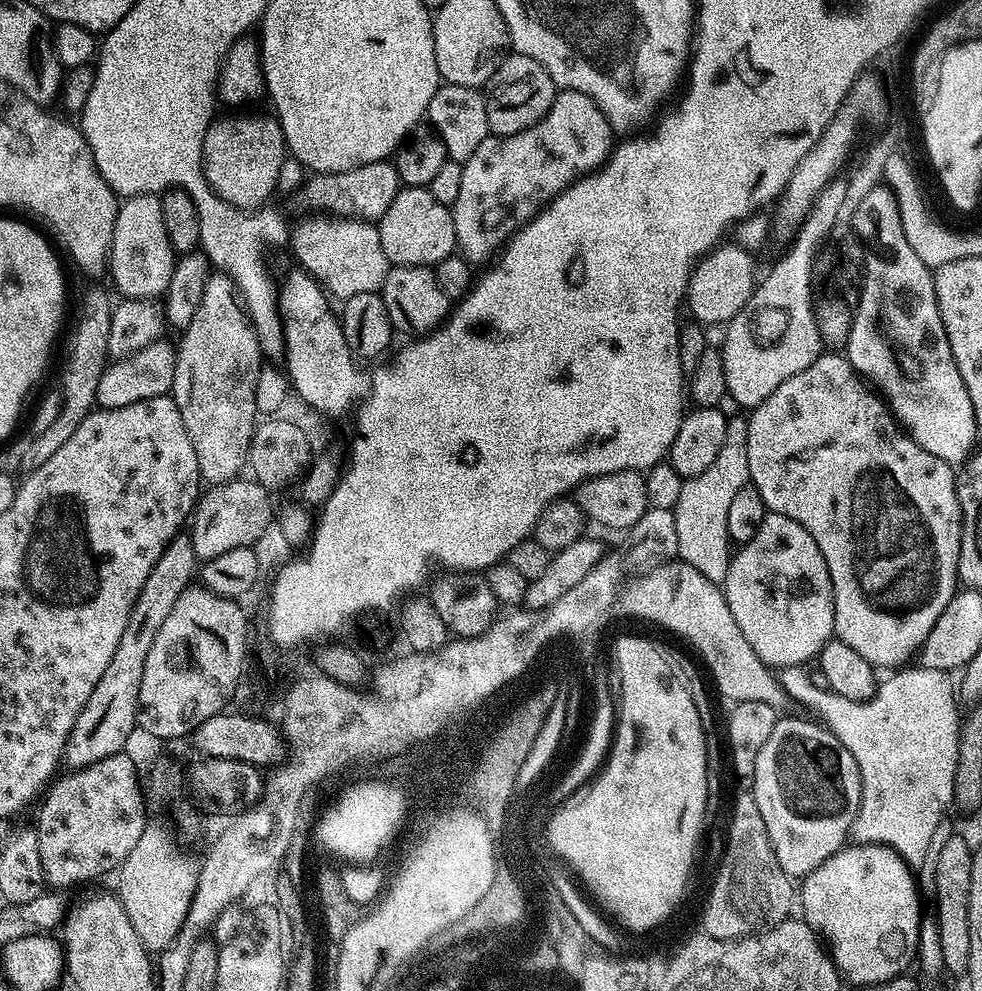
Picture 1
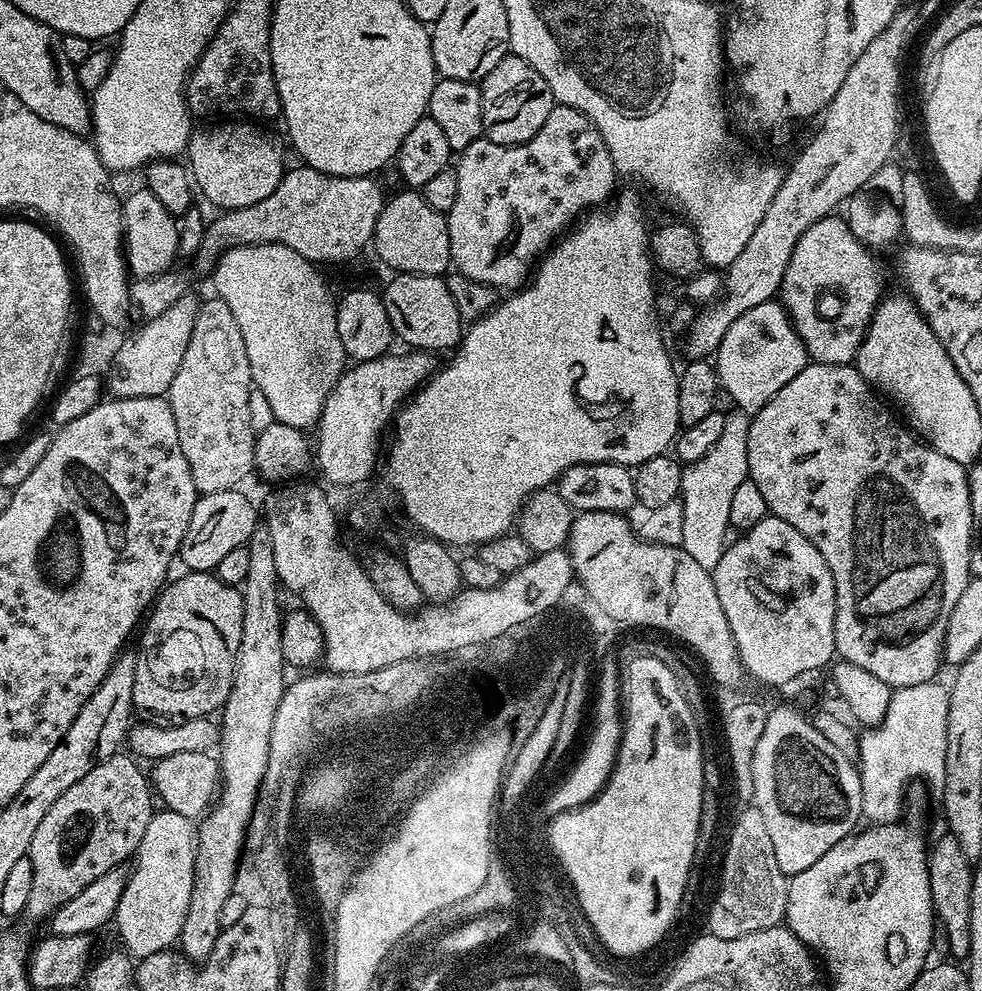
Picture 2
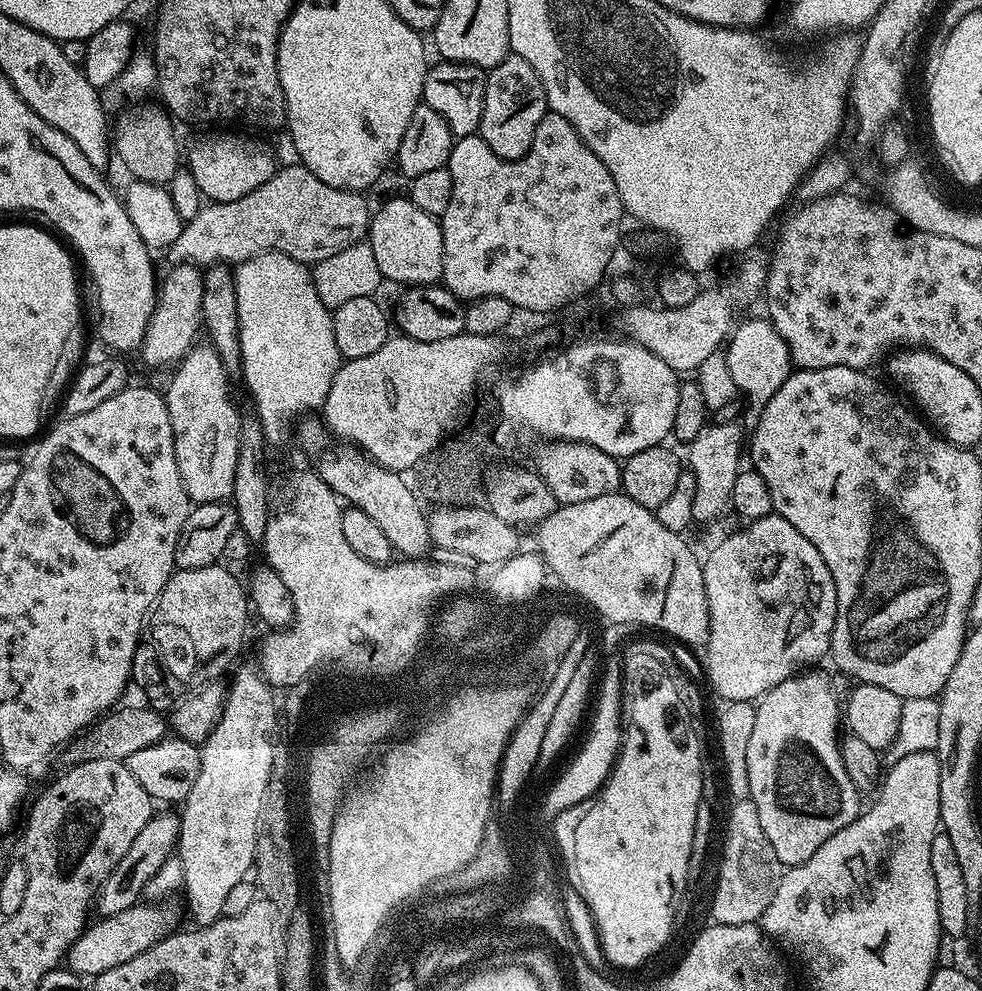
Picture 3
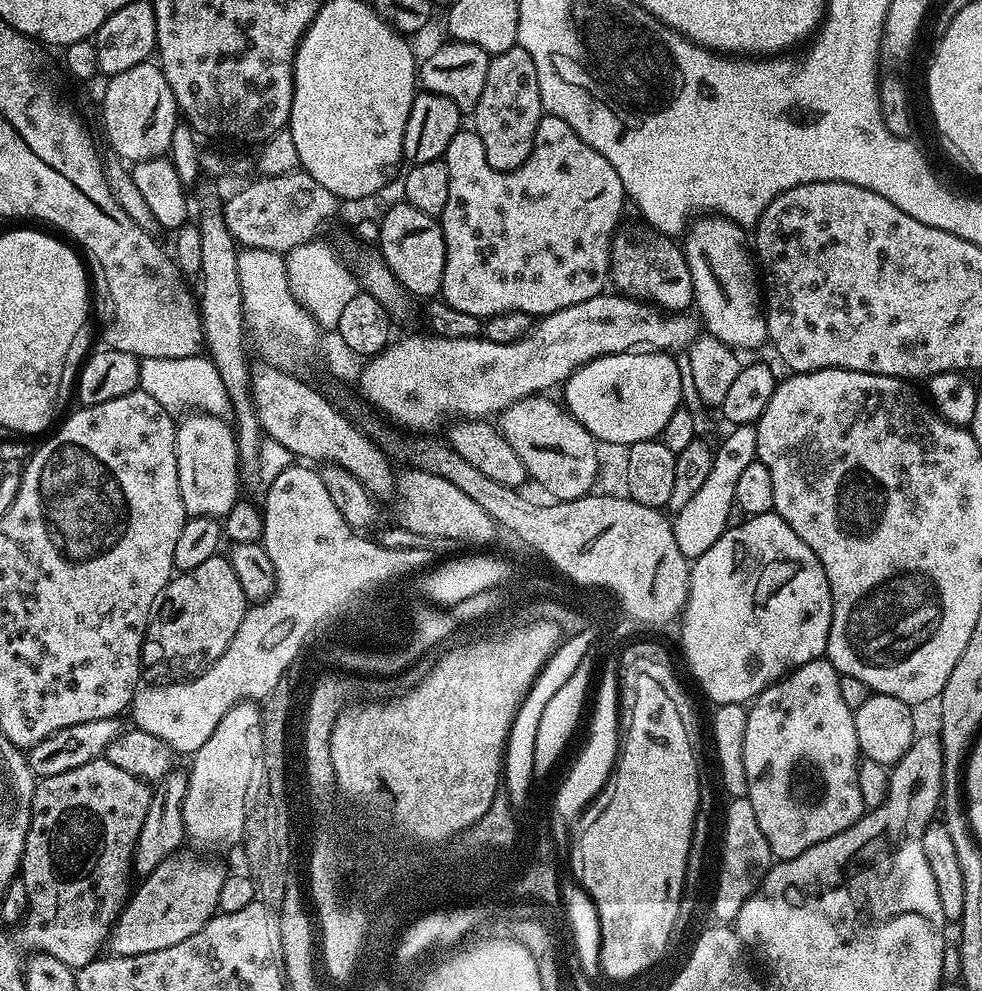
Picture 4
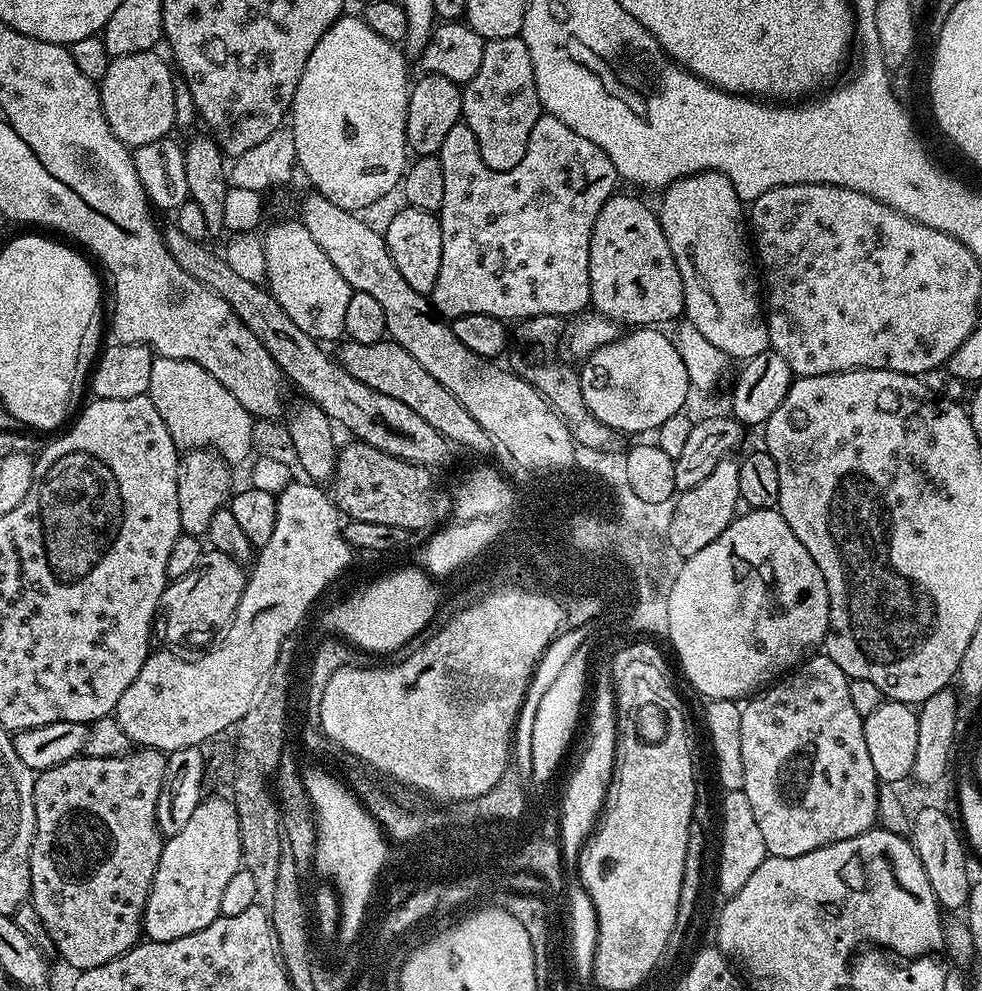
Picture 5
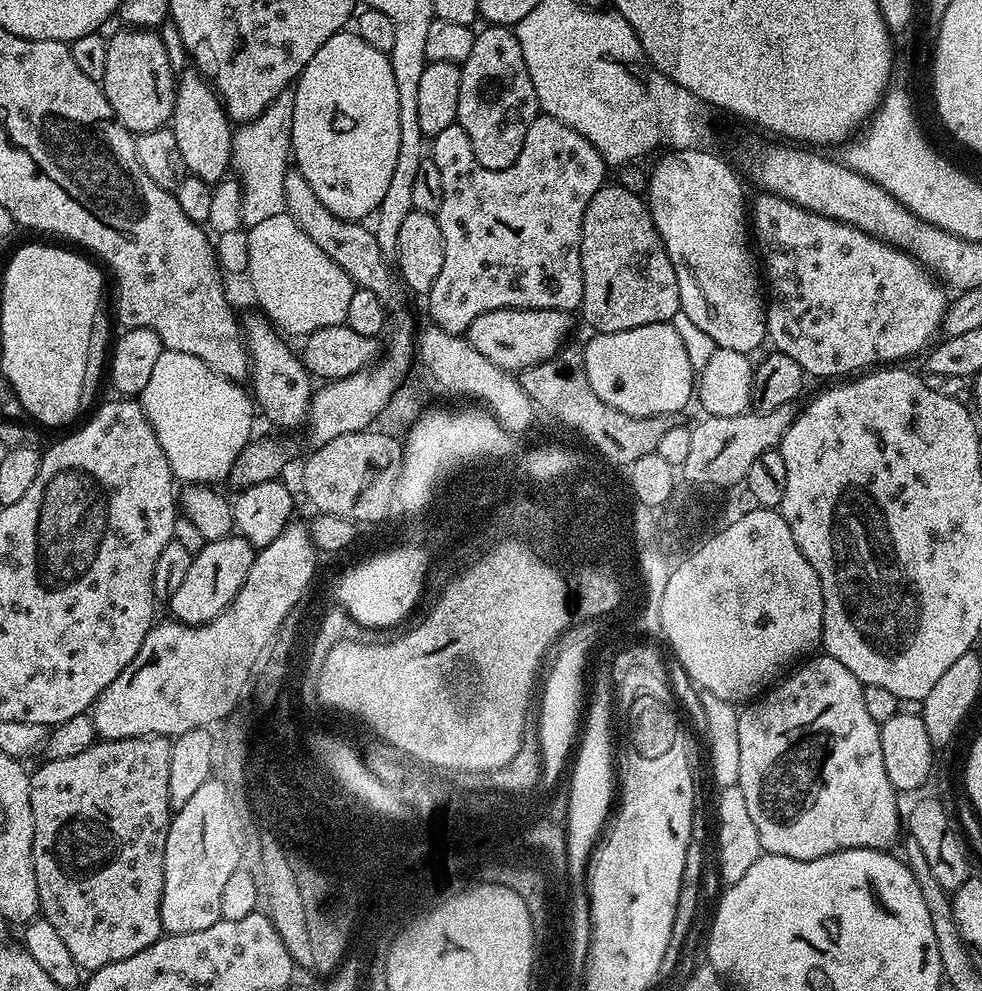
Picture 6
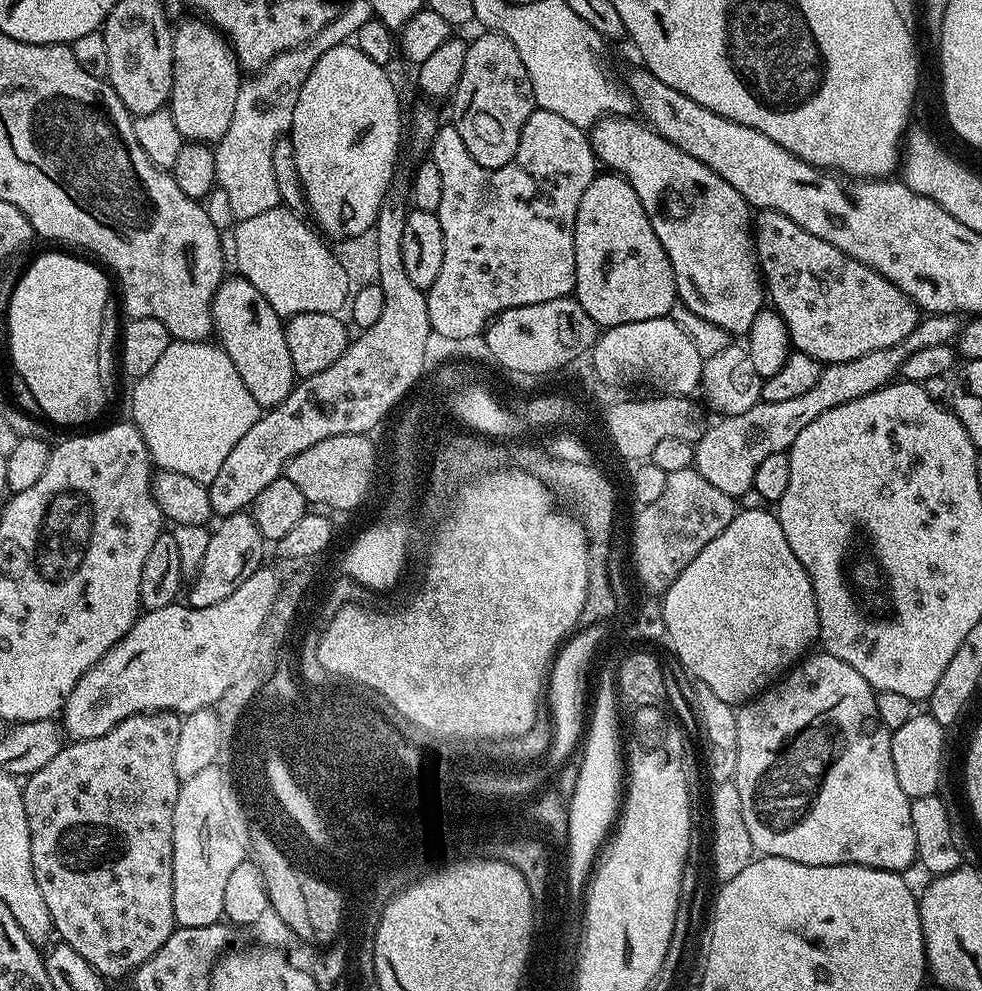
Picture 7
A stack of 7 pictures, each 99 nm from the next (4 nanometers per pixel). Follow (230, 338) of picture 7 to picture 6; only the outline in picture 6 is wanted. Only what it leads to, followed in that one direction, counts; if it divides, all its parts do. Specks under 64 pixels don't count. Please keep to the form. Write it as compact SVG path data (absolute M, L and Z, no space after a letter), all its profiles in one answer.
M255 315L244 320L253 401L257 409L261 409L274 425L280 428L301 427L307 419L308 406L314 391L313 379L305 369L303 359L292 352L272 322L263 315Z

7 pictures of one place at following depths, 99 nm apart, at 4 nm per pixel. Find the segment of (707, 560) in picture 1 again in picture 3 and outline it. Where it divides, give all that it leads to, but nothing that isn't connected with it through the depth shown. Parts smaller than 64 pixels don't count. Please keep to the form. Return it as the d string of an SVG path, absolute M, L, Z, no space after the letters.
M722 420L705 424L698 438L687 441L687 471L694 474L694 498L692 499L692 518L698 525L708 524L723 514L729 507L730 490L734 490L734 478L742 471L740 455L746 452L746 432L739 423Z

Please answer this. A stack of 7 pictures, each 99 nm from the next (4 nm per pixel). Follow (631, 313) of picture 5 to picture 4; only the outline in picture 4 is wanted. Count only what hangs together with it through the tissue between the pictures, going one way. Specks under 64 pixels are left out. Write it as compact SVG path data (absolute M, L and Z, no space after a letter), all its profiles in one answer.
M625 227L612 237L610 280L613 285L616 283L615 291L643 300L668 314L691 309L694 304L692 279L683 247L673 237L664 236L655 228L639 227Z

